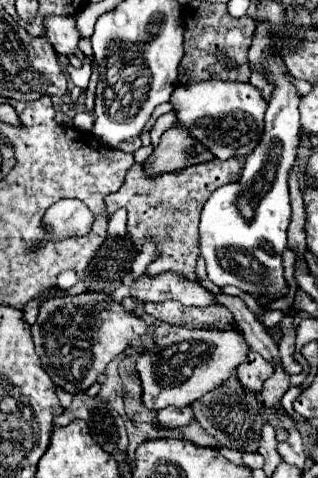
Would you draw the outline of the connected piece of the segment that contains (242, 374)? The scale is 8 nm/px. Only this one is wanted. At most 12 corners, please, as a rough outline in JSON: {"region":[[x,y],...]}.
{"region":[[259,353],[237,367],[237,379],[261,401],[261,387],[273,363]]}

